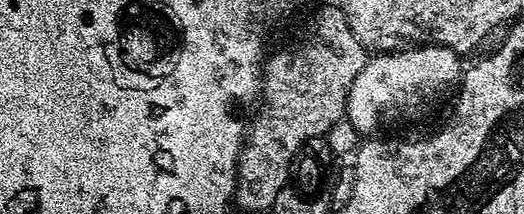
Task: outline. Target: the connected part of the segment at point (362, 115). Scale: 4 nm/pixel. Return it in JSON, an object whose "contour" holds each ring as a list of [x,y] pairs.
{"contour":[[[413,45],[390,53],[369,56],[354,79],[347,96],[346,119],[360,135],[372,135],[387,117],[400,117],[423,101],[432,101],[443,89],[457,84],[462,77],[461,54],[441,45]]]}

